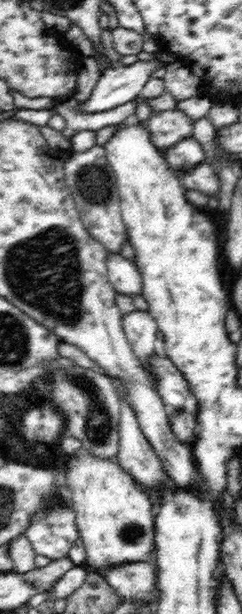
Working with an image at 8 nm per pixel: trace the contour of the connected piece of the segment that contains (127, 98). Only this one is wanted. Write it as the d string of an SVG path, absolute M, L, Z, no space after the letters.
M158 59L139 60L130 65L110 66L101 73L96 86L92 88L88 100L80 102L80 111L94 113L112 110L120 104L134 101L160 66L167 65Z

